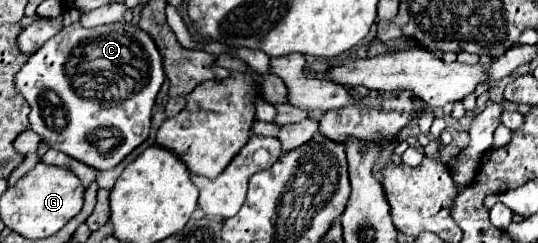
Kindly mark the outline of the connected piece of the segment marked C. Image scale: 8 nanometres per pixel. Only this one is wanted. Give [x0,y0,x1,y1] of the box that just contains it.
[16,22,162,170]

